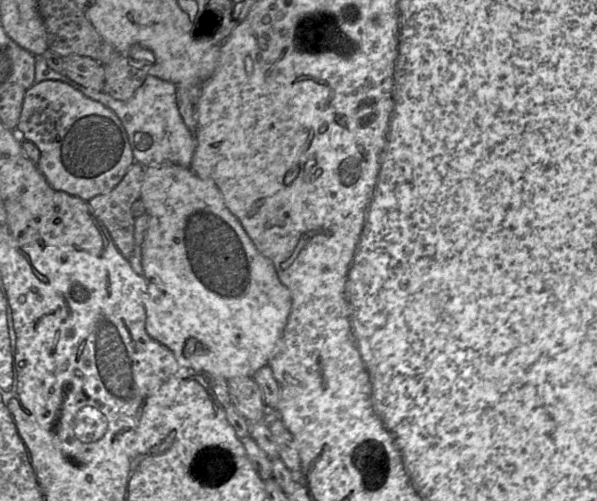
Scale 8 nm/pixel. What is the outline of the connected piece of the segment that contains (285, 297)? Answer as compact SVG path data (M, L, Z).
M177 165L144 167L140 199L149 217L148 229L141 248L143 276L146 280L145 329L147 335L169 350L182 368L225 379L253 377L259 368L269 364L289 322L292 295L288 287L280 280L272 262L259 251L240 220L230 211L220 190L211 180L201 179L190 168Z

